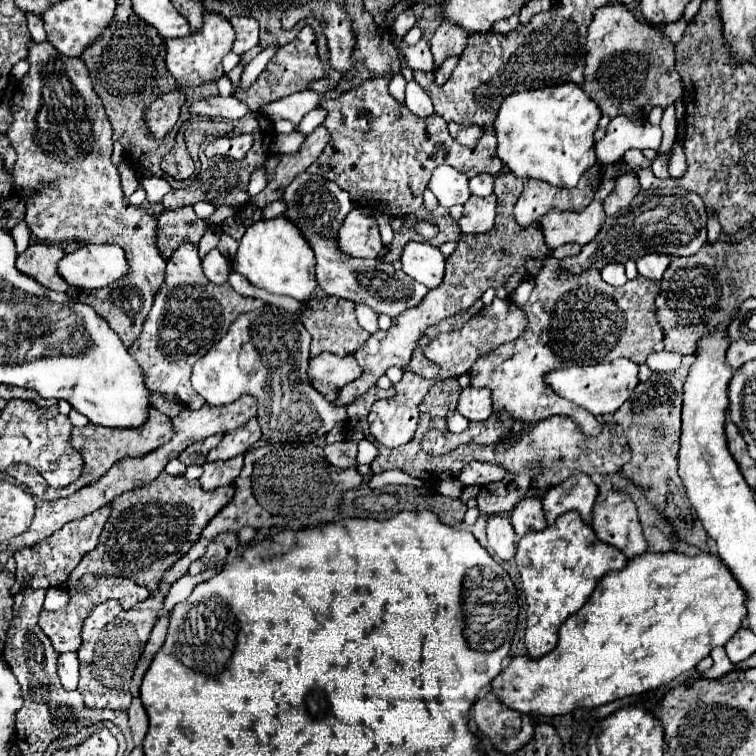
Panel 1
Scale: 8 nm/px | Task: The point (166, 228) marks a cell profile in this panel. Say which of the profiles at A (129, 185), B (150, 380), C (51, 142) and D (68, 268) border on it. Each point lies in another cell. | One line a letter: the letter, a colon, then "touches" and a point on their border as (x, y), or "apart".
A: apart
B: touches (179, 246)
C: touches (155, 242)
D: apart

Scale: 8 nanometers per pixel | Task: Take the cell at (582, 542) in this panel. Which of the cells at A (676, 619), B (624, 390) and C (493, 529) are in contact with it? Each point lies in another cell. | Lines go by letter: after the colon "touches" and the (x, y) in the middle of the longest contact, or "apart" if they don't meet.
A: touches (575, 612)
B: apart
C: touches (515, 550)

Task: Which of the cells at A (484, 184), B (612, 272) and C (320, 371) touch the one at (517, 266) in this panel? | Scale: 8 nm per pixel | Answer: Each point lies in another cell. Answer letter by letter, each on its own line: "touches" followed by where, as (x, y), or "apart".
A: touches (494, 184)
B: apart
C: touches (354, 379)

